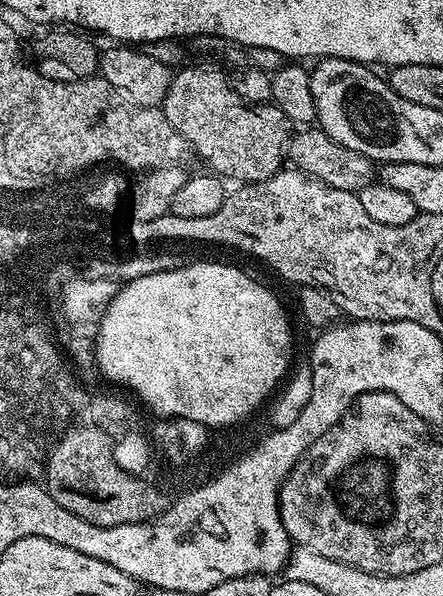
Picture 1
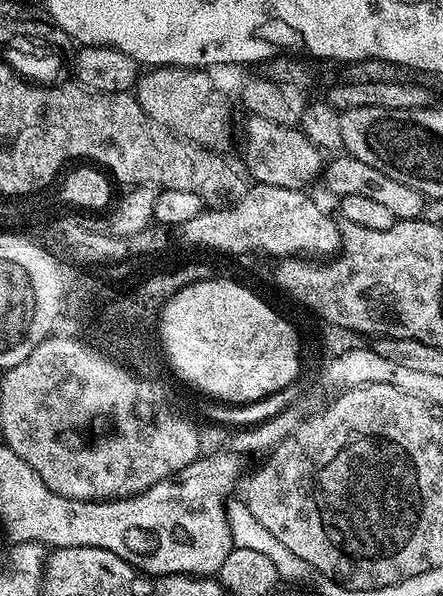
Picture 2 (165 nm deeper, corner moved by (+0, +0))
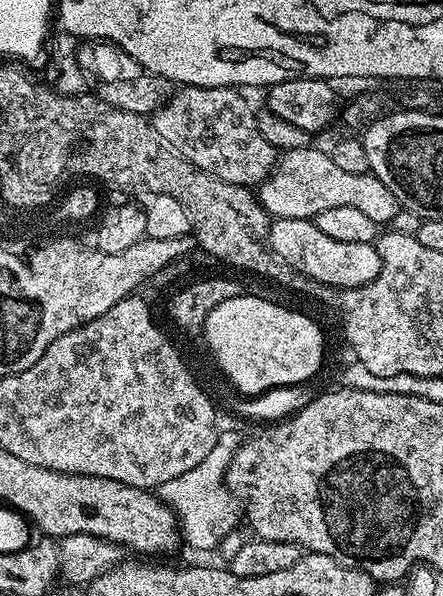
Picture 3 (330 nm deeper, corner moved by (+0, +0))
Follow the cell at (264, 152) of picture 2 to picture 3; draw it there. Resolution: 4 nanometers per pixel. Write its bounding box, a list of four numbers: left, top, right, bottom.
[151,87,278,186]

